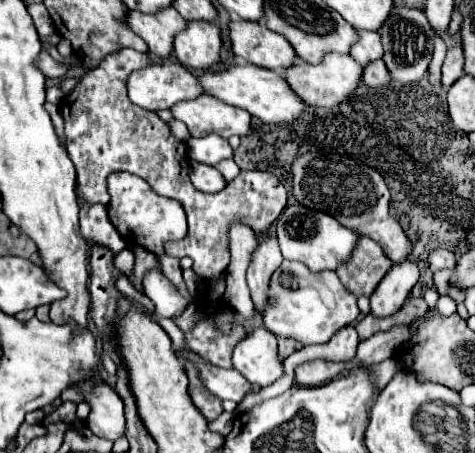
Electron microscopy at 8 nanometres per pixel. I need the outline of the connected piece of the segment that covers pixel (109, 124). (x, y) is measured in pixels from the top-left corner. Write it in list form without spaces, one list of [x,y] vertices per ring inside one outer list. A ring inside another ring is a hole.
[[[119,49],[107,55],[99,67],[89,69],[61,107],[65,119],[65,147],[77,169],[77,191],[89,203],[109,203],[107,177],[115,171],[129,171],[145,179],[157,195],[179,201],[187,215],[189,233],[181,241],[165,243],[165,253],[171,257],[191,257],[193,271],[203,283],[211,285],[229,265],[229,225],[233,221],[245,221],[255,235],[265,233],[285,209],[287,191],[269,171],[241,171],[215,195],[197,191],[189,181],[189,159],[181,141],[173,137],[169,125],[157,113],[133,105],[127,97],[125,81],[129,73],[151,63],[147,53]]]

